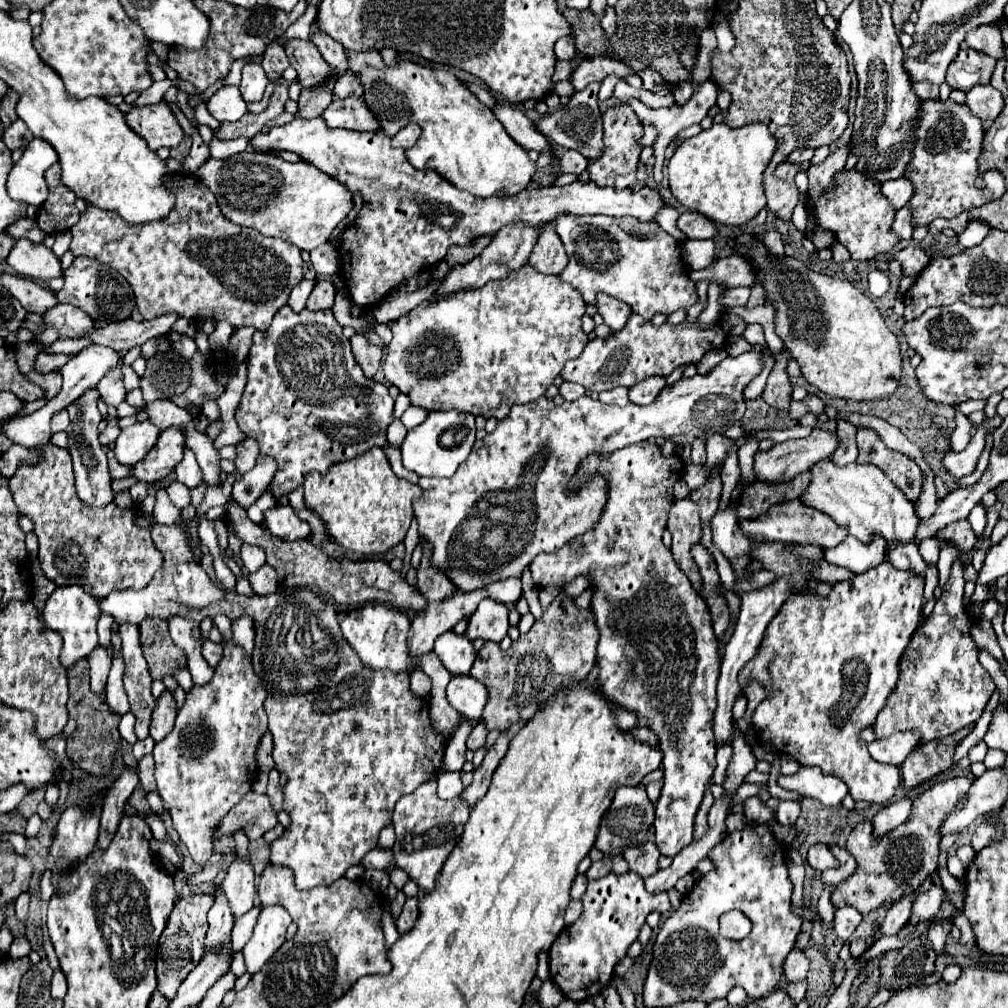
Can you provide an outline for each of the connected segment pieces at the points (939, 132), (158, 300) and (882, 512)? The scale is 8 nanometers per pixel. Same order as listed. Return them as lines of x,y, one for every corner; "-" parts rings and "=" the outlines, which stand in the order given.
927,100
921,106
919,112
919,122
917,122
917,144
915,144
915,152
913,152
913,160
911,160
911,168
907,170
909,180
913,180
915,184
915,194
909,200
911,204
911,212
913,212
913,220
917,226
923,224
931,224
935,218
955,218
961,212
979,208
987,202
993,202
997,198
1003,196
1005,192
1005,180
1003,176
999,176
995,170
985,172
983,176
983,188
977,190
975,188
975,180
979,174
979,152
981,152
981,140
983,140
983,124
971,116
971,110
967,106
955,104
951,100
=
169,176
167,186
175,192
175,212
155,224
129,226
115,216
87,206
87,212
71,228
73,256
89,256
113,266
133,288
137,308
143,318
151,320
163,312
177,312
187,320
227,320
233,328
253,326
267,330
275,312
287,304
287,296
303,278
303,260
299,248
281,238
263,238
261,232
231,224
215,204
215,196
197,176
=
829,458
817,462
813,468
813,482
807,488
803,502
811,508
817,508
819,512
825,512
831,516
837,524
843,524
849,528
849,534
855,536
859,542
869,544
875,536
885,538
885,552
897,542
897,544
909,544
919,540
915,538
919,516
915,514
913,504
883,476
883,472
873,464
847,464
845,468
837,468

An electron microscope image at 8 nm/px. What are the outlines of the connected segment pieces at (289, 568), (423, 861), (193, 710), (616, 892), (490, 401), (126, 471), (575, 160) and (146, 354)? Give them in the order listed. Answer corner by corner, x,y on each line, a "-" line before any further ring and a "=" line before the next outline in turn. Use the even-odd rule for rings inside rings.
231,502
227,506
229,506
227,520
233,520
237,536
245,544
255,544
255,546
265,550
267,564
275,568
281,586
309,588
309,590
317,588
317,590
329,594
337,604
345,604
345,606
357,606
357,604
367,604
367,602
383,602
383,604
391,604
391,606
397,604
403,610
413,608
415,612
421,612
425,608
427,602
425,602
423,594
417,588
409,586
405,582
405,578
401,576
401,572
391,570
391,566
385,560
351,562
351,560
329,558
321,546
315,546
309,540
285,542
285,540
279,540
279,538
271,536
271,532
267,532
267,528
263,528
259,524
253,524
245,516
245,510
239,508
235,502
=
429,780
423,788
417,788
413,794
403,796
403,800
397,802
393,812
395,868
405,870
411,880
417,882
419,888
427,892
435,888
435,880
439,870
443,868
443,862
447,860
449,852
455,848
463,834
463,824
467,820
463,810
467,808
469,806
461,796
453,800
439,800
439,796
435,796
435,780
=
217,616
215,626
219,628
223,642
225,642
223,660
217,664
215,674
209,684
193,686
187,692
185,704
177,712
173,730
165,736
165,740
157,742
153,748
155,780
157,780
159,796
163,798
165,806
171,814
173,828
177,830
181,842
187,846
195,864
201,864
201,866
207,864
207,860
213,854
213,842
211,842
213,826
219,824
219,820
251,790
253,776
257,776
255,752
257,752
257,746
259,746
263,734
267,732
267,714
263,710
267,692
261,684
261,678
255,674
255,670
251,666
251,656
245,654
245,650
233,642
231,620
227,620
225,616
=
635,872
607,874
599,880
589,880
581,900
581,918
567,926
549,950
551,982
573,1002
589,1000
609,986
615,964
627,956
627,948
633,940
637,940
649,912
657,910
665,914
671,910
667,892
647,892
643,878
635,876
=
525,264
525,268
521,268
519,272
515,272
515,276
509,276
507,280
491,280
487,282
483,288
473,288
471,292
453,292
451,296
443,296
437,300
425,300
419,306
415,306
411,312
403,314
393,326
393,340
387,346
387,356
383,362
383,372
385,378
397,386
403,394
407,394
411,398
413,406
421,406
427,410
459,410
459,412
467,412
473,416
483,416
483,418
495,418
495,420
503,420
509,416
509,410
513,404
525,404
531,400
537,400
545,394
545,390
553,384
553,380
559,376
559,372
563,370
565,362
571,358
577,358
585,344
587,344
587,334
581,330
581,316
585,314
585,300
583,296
571,286
565,284
559,276
543,276
539,272
535,272
529,264
=
110,449
107,452
107,459
109,472
113,480
121,479
123,477
128,477
131,475
131,470
133,466
119,464
119,462
115,458
115,453
113,452
113,450
=
567,150
567,152
563,152
561,154
561,158
559,158
559,170
563,172
563,174
567,174
567,172
571,172
571,174
581,174
581,172
585,172
585,168
587,168
587,158
583,156
583,154
579,154
579,152
575,152
575,150
=
159,336
157,338
148,340
147,342
145,342
145,344
141,346
140,356
145,359
152,357
156,352
157,346
163,342
171,346
171,341
169,340
169,336

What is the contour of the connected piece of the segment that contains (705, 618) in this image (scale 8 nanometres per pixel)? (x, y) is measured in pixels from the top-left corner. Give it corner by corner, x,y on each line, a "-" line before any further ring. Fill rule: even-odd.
637,442
637,444
631,444
631,446
625,446
625,448
619,448
607,456
587,456
585,460
581,460
579,464
579,470
576,475
573,476
573,480
569,482
569,488
577,491
580,488
581,483
587,481
590,476
599,474
607,480
607,502
603,506
603,512
601,512
601,518
599,522
595,524
593,530
573,538
571,542
567,542
559,552
553,552
553,554
545,554
541,552
539,556
533,558
533,562
529,564
529,570
533,574
533,582
537,588
543,588
543,586
549,586
549,584
561,584
561,582
571,582
575,576
579,574
589,574
597,586
597,592
593,594
593,600
591,600
591,608
595,612
595,620
597,620
597,628
601,632
601,640
599,640
599,646
597,646
597,672
595,672
595,678
603,690
603,694
619,704
621,708
625,710
631,710
635,712
639,718
645,718
649,720
651,724
651,730
659,736
659,750
663,752
663,764
661,768
665,770
663,772
663,790
661,790
661,798
657,800
655,804
655,810
657,810
657,818
655,818
655,844
657,848
661,850
661,854
665,856
675,856
679,854
685,846
691,844
693,840
693,822
695,822
695,814
701,806
701,800
703,800
703,794
705,794
705,786
709,784
711,776
713,776
713,770
715,770
715,742
713,742
713,728
711,728
711,720
713,720
713,710
715,710
715,680
719,678
719,656
717,656
717,648
719,648
719,642
713,634
713,628
711,628
711,614
709,614
709,608
705,604
705,600
701,598
701,594
693,588
693,584
689,582
689,578
683,574
683,570
675,564
673,556
671,556
671,550
665,548
665,544
661,542
661,534
665,530
665,524
667,524
667,512
673,504
673,484
681,478
681,472
683,472
683,462
673,454
669,458
661,456
661,448
653,442

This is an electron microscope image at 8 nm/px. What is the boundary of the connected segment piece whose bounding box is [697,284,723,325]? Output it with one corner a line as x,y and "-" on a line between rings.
717,284
708,286
708,305
707,308
698,316
697,322
701,325
710,325
718,321
723,307
719,304
720,287

